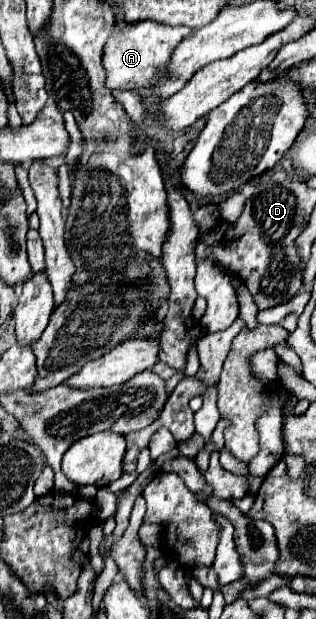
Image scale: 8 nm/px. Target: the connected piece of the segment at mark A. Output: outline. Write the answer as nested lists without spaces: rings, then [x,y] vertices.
[[[142,20],[132,28],[118,28],[104,46],[102,64],[106,70],[106,88],[110,90],[138,90],[150,88],[160,80],[160,70],[168,64],[174,46],[192,32],[186,26],[166,26],[154,20]]]

